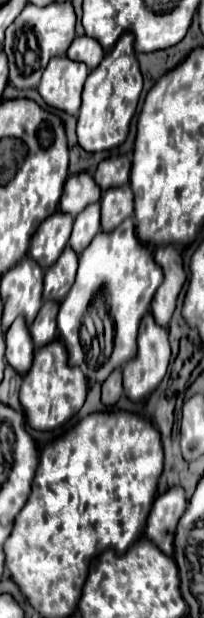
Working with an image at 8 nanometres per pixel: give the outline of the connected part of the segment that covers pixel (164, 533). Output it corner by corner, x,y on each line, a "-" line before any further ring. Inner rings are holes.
171,487
163,495
159,495
151,507
145,533
167,555
173,555
175,527
185,513
185,507
187,501
183,487

